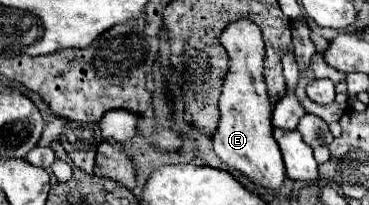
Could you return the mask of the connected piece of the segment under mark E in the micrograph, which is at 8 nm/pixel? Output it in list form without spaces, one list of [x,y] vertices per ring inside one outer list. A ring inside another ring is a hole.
[[[251,19],[231,21],[219,35],[221,45],[229,55],[229,71],[223,79],[223,89],[219,97],[219,125],[213,135],[215,153],[227,165],[241,171],[253,183],[267,189],[279,189],[285,181],[283,161],[279,155],[279,145],[273,139],[271,127],[271,101],[267,95],[267,85],[263,77],[265,45],[259,27]]]

